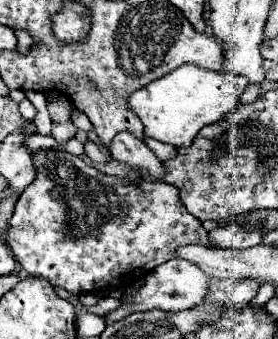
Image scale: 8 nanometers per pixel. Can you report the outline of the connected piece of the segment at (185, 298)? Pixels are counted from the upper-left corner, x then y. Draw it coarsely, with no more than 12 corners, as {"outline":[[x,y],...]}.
{"outline":[[182,258],[146,274],[134,304],[106,316],[116,322],[154,308],[182,312],[202,304],[210,280]]}

